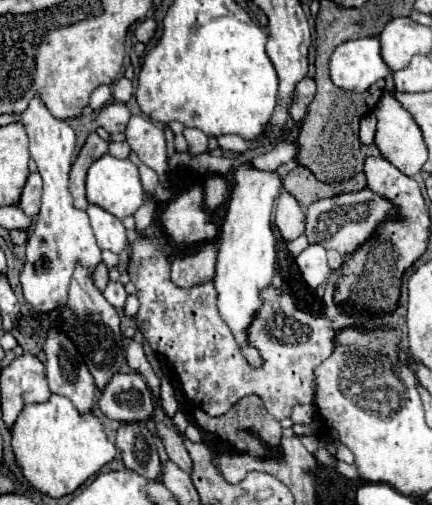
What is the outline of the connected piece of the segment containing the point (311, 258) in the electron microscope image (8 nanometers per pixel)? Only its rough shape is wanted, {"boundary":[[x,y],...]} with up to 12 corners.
{"boundary":[[309,244],[295,258],[303,280],[317,288],[329,276],[327,250]]}

